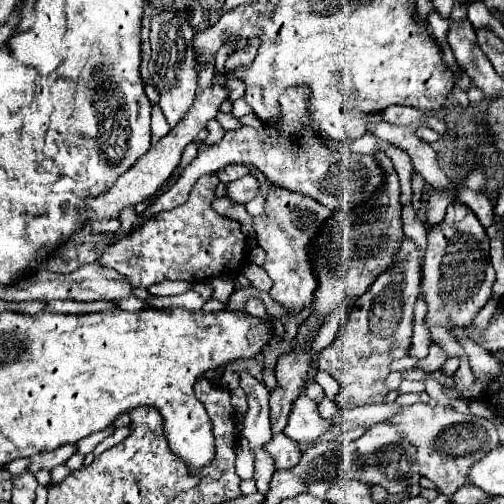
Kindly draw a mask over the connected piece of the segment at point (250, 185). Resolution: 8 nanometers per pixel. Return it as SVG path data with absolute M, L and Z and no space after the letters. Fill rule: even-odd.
M244 175L226 185L226 195L232 203L246 205L248 201L252 201L252 197L258 193L258 189L260 189L258 179L254 175Z

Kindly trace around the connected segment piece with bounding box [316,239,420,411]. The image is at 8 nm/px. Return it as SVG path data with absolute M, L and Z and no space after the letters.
M404 239L398 259L404 261L382 273L370 289L352 303L346 323L340 325L334 341L318 355L318 369L330 373L340 385L336 405L342 411L382 403L388 395L384 381L390 375L390 363L394 359L402 359L412 345L414 303L420 293L420 259L412 239Z

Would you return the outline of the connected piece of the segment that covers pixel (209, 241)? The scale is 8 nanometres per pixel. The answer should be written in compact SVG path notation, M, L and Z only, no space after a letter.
M216 175L200 177L184 205L156 213L130 237L108 245L96 263L118 271L130 285L144 289L164 279L194 283L214 275L240 273L246 257L246 237L238 221L226 219L210 207L216 199L214 189L218 183Z

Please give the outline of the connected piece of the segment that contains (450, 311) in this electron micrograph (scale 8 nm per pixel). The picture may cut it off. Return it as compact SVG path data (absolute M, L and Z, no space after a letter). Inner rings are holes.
M454 201L448 205L444 221L428 231L428 249L422 263L422 291L428 303L428 323L448 327L450 321L454 321L458 327L468 327L490 299L492 285L494 267L490 261L486 229L468 205ZM472 237L476 245L472 245Z

